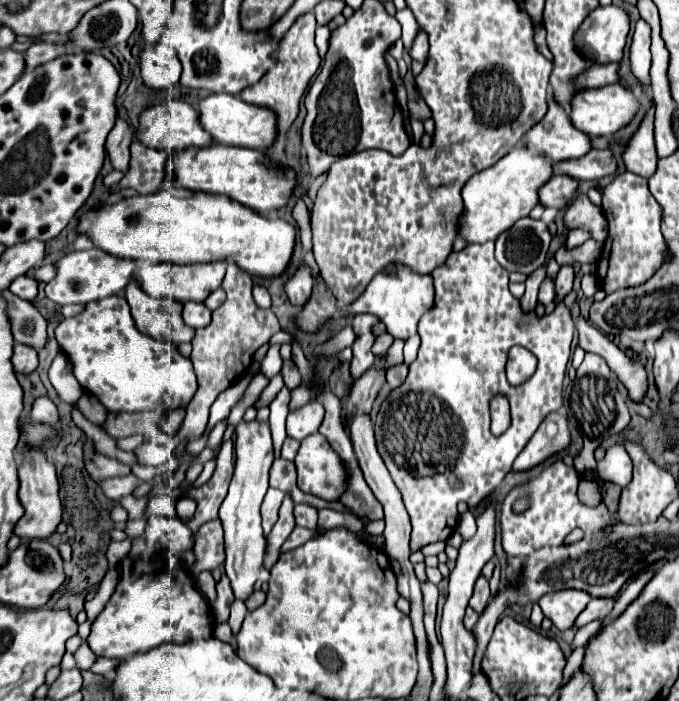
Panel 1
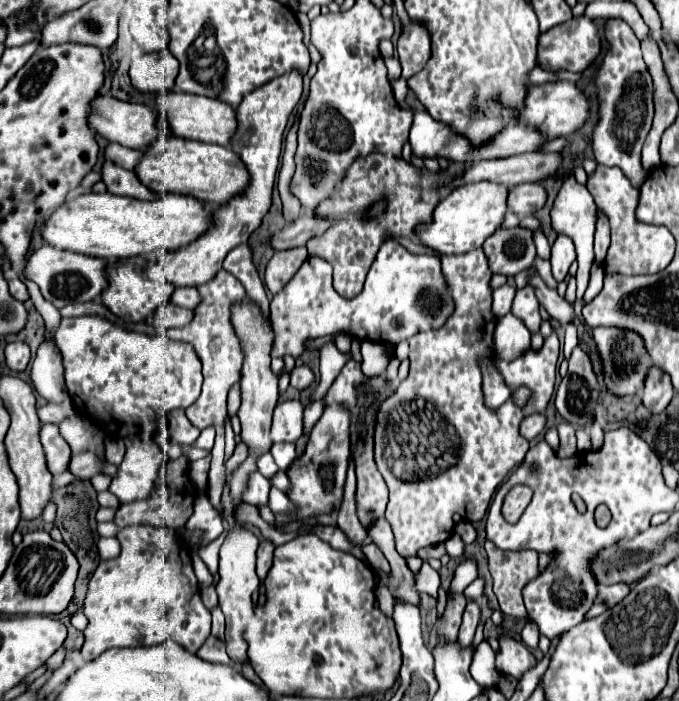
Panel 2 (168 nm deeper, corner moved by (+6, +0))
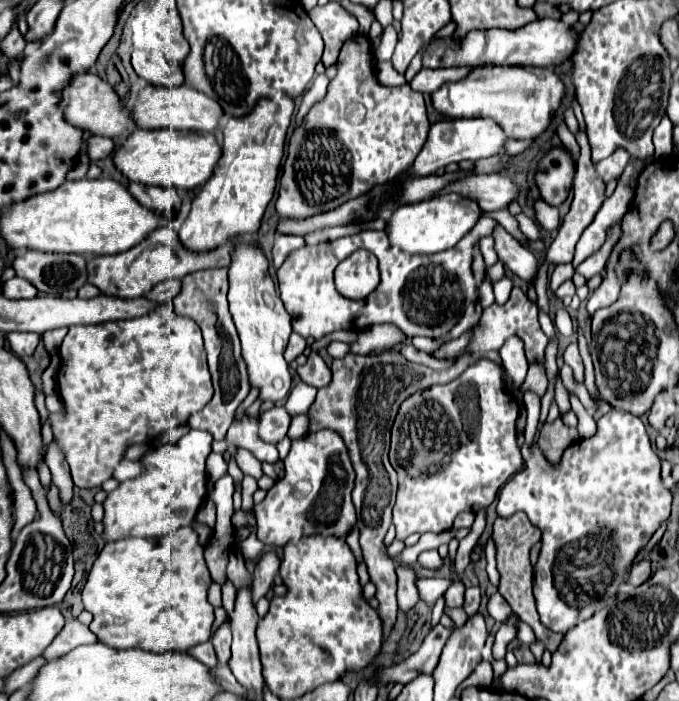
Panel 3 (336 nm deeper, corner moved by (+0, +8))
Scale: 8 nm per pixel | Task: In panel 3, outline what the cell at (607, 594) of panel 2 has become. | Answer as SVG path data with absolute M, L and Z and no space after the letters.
M644 558L642 562L636 562L636 572L632 574L632 582L636 584L636 586L640 586L644 580L648 580L650 578L650 560L648 558Z

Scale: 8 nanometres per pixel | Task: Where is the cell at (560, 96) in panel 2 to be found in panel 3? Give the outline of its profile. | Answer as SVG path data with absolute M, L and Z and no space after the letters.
M478 66L464 80L446 82L430 94L432 106L446 118L492 118L508 138L536 138L548 128L552 112L562 104L564 86L546 68L534 66Z

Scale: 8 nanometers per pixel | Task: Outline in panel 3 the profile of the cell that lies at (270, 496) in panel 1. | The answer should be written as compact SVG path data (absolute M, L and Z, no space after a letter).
M238 450L236 452L236 464L238 464L240 470L248 476L254 476L254 478L260 478L262 476L261 462L252 454L252 452L246 452L246 450Z

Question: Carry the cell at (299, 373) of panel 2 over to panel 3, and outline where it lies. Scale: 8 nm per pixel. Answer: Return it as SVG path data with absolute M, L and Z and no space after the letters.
M312 352L312 354L308 356L308 362L298 368L298 374L300 374L300 378L302 378L306 384L310 384L310 386L314 386L314 388L324 388L324 386L328 386L330 380L332 380L330 368L326 366L326 362L324 362L316 352Z

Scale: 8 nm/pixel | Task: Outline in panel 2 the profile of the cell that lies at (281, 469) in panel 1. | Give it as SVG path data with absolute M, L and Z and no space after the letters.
M264 454L264 456L258 460L258 470L260 470L260 474L262 474L266 480L272 480L272 478L280 472L280 468L276 466L276 462L274 462L274 458L272 458L270 454Z

